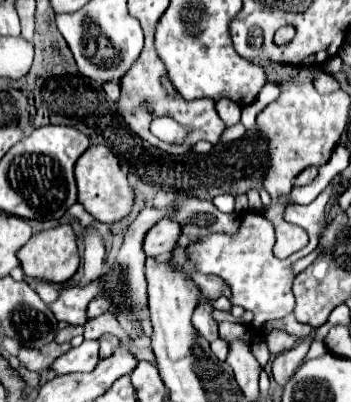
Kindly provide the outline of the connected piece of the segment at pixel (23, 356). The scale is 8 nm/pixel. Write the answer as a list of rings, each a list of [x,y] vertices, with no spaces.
[[[48,343],[44,345],[42,349],[28,349],[28,347],[22,347],[18,351],[18,359],[20,363],[28,369],[28,371],[46,371],[50,369],[50,365],[54,363],[54,359],[58,359],[62,353],[66,353],[70,349],[70,343],[64,343],[64,345],[58,345],[58,343]]]

